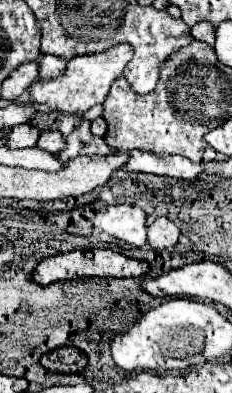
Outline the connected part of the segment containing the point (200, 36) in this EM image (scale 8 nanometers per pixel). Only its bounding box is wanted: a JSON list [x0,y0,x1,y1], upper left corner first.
[191,22,215,46]

